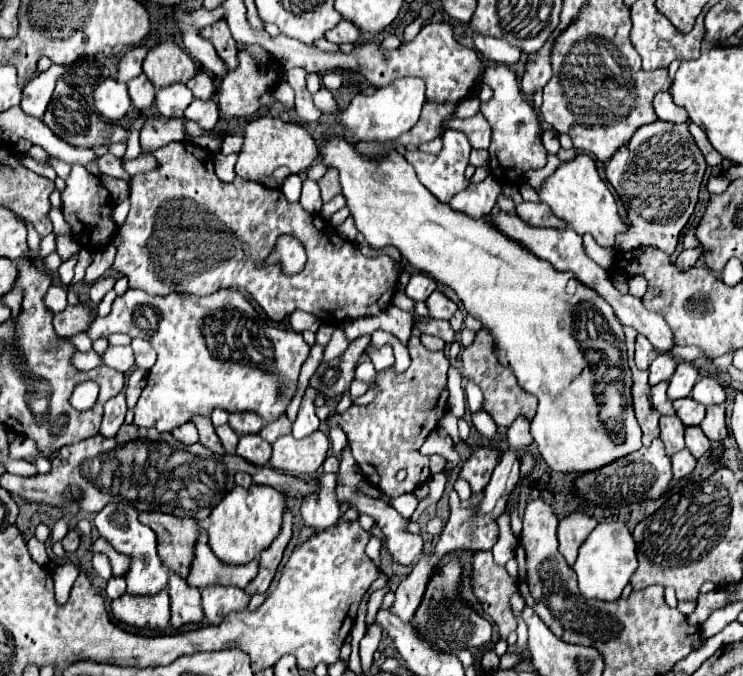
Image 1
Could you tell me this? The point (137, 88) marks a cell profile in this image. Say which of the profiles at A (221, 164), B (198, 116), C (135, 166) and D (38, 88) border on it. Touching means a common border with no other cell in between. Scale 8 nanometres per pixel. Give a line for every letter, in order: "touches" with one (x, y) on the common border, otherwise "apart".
A: apart
B: apart
C: apart
D: apart

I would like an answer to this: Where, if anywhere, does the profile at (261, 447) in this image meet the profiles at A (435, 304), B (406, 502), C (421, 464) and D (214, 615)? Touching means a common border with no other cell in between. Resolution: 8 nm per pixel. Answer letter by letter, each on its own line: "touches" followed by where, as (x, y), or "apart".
A: apart
B: apart
C: apart
D: apart

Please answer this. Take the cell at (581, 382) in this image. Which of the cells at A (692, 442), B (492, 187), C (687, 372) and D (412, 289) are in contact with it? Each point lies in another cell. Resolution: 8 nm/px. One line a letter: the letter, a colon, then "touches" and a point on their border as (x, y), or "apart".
A: apart
B: touches (466, 215)
C: apart
D: touches (427, 274)

